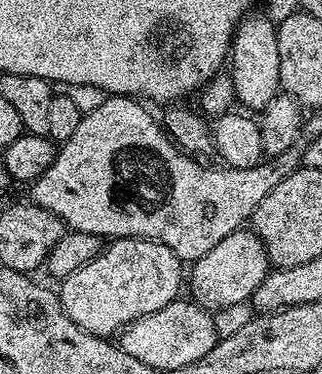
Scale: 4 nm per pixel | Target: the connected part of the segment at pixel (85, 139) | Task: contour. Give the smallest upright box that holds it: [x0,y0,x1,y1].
[31,96,302,263]

